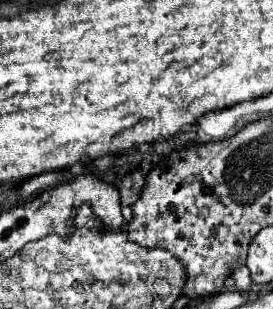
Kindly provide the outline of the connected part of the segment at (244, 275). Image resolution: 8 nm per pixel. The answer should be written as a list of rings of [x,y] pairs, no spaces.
[[[246,267],[234,269],[232,277],[234,277],[234,281],[236,281],[236,289],[240,289],[240,291],[248,291],[248,289],[250,289],[252,279],[250,279],[250,271],[248,271]]]

